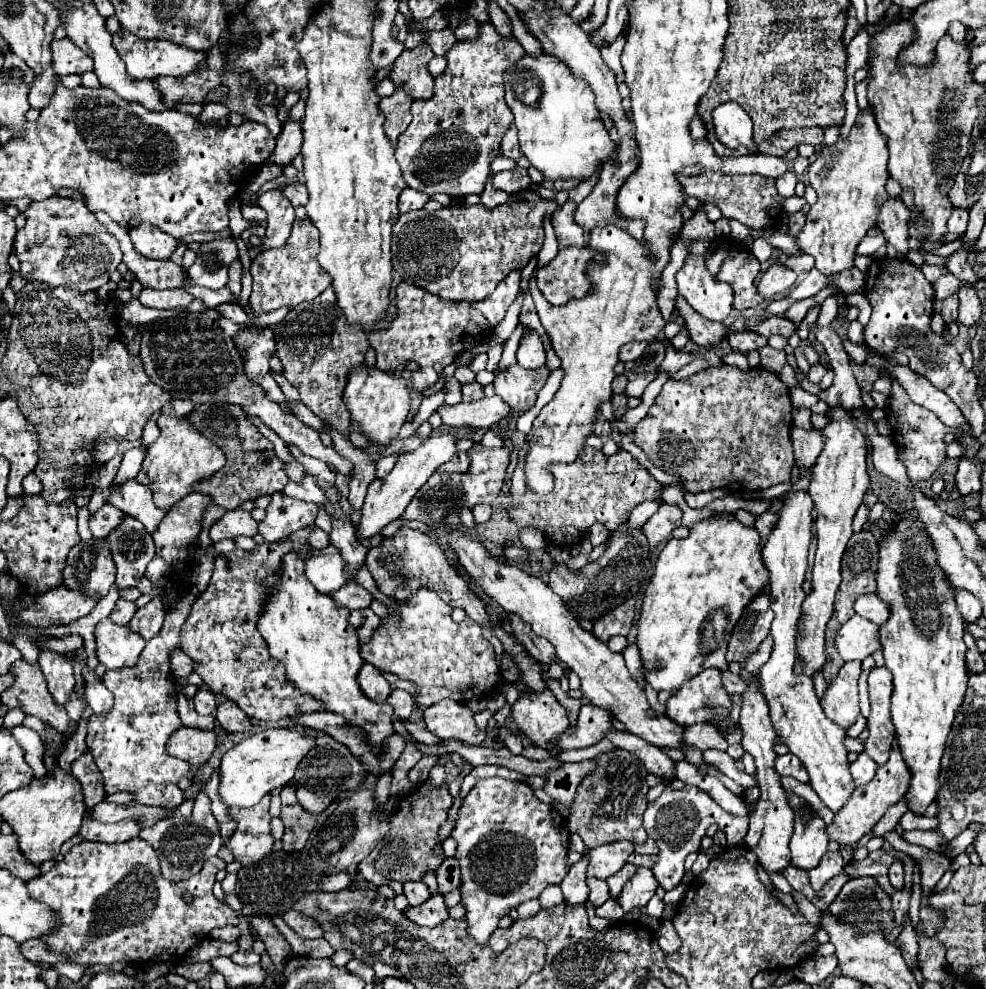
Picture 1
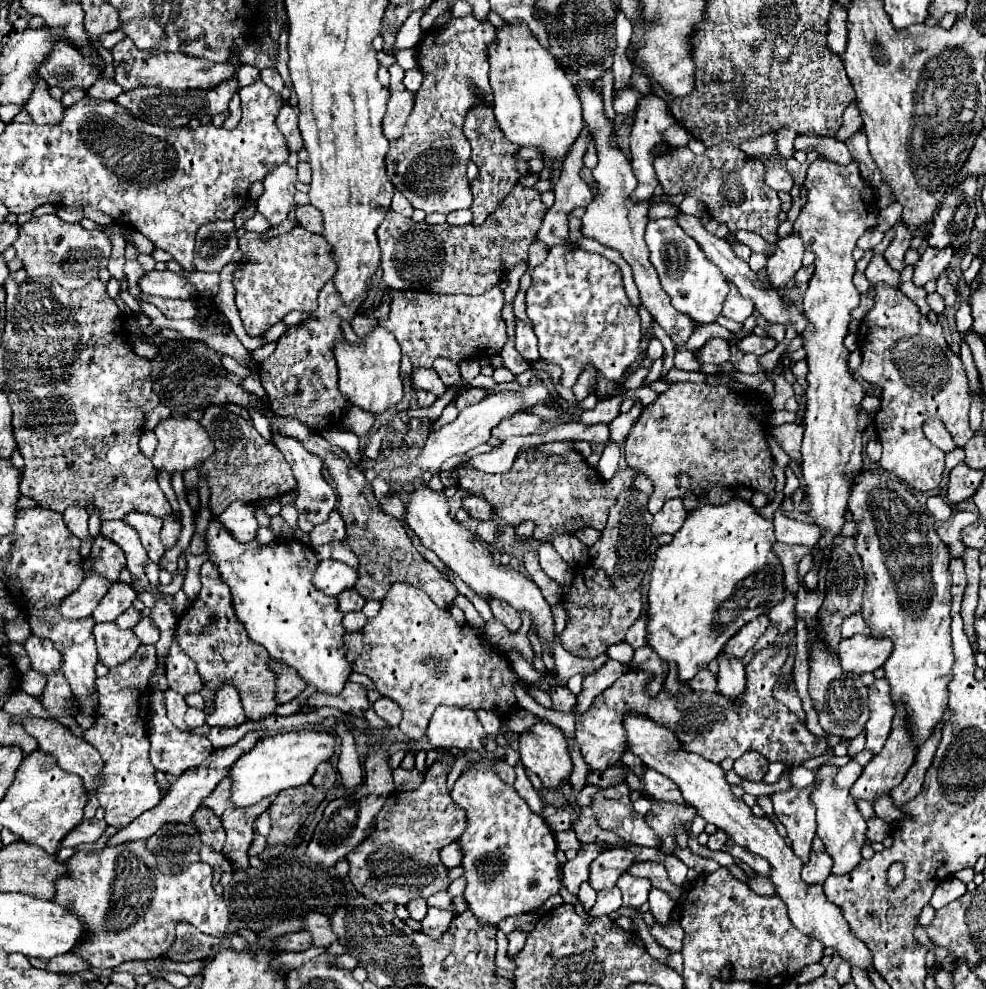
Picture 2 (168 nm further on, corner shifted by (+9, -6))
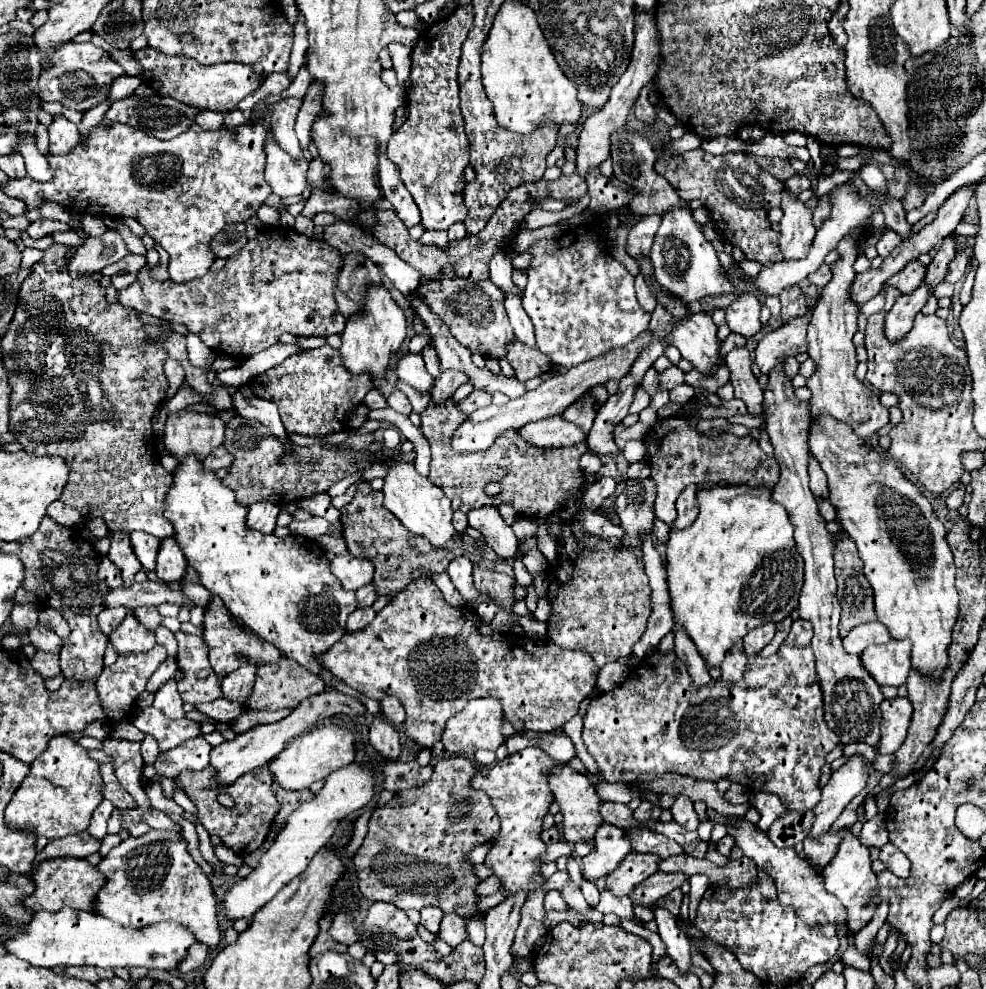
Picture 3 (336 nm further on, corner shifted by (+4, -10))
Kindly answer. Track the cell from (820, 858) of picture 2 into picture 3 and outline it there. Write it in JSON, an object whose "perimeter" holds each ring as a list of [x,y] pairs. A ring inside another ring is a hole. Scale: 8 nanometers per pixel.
{"perimeter":[[[844,828],[834,834],[826,832],[818,840],[810,840],[810,838],[804,840],[804,852],[810,858],[812,866],[826,866],[834,858],[834,852],[838,850],[838,840],[842,838],[842,832],[844,832]]]}

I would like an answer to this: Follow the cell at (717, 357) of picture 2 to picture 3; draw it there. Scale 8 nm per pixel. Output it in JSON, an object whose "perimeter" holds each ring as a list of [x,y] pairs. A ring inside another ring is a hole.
{"perimeter":[[[738,346],[726,354],[726,364],[732,372],[730,382],[734,386],[736,398],[748,406],[750,416],[764,416],[762,396],[764,390],[758,384],[758,378],[752,374],[752,360],[746,346]]]}

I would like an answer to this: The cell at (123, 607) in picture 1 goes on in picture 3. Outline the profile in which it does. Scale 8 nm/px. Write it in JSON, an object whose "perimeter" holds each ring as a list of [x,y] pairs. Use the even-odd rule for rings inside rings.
{"perimeter":[[[136,608],[134,614],[140,620],[140,624],[144,624],[148,630],[154,630],[156,626],[162,624],[162,616],[156,608]]]}

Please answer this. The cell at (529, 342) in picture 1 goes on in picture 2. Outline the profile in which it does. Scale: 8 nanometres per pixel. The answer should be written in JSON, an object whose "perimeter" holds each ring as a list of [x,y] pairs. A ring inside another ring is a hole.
{"perimeter":[[[517,320],[517,326],[515,326],[515,348],[523,360],[527,362],[539,360],[537,336],[533,334],[533,328],[521,320]]]}

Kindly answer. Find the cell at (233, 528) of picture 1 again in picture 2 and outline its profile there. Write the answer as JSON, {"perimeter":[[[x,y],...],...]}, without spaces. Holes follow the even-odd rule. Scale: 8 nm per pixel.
{"perimeter":[[[233,502],[223,514],[217,516],[217,522],[239,542],[251,542],[259,528],[255,510],[245,502]]]}

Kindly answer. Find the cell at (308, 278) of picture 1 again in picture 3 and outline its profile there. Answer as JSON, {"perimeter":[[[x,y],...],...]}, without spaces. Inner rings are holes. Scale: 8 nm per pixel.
{"perimeter":[[[262,228],[256,238],[248,240],[248,244],[230,256],[222,270],[208,272],[198,280],[190,280],[186,284],[176,284],[172,280],[156,280],[150,272],[150,266],[144,266],[138,272],[138,280],[124,290],[118,290],[118,302],[126,308],[132,308],[142,314],[150,314],[158,320],[186,324],[188,330],[200,340],[220,352],[234,358],[248,358],[276,344],[284,332],[292,332],[296,336],[330,336],[340,334],[344,330],[346,318],[336,306],[332,284],[342,268],[340,252],[328,246],[326,242],[318,242],[306,238],[296,230],[286,228]]]}

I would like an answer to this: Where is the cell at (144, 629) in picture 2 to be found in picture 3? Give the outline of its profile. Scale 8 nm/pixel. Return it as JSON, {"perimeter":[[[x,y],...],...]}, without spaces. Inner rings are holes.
{"perimeter":[[[164,626],[156,628],[154,632],[156,632],[156,642],[158,642],[158,644],[162,644],[162,646],[168,650],[168,654],[174,658],[174,656],[176,656],[176,652],[178,652],[178,644],[176,644],[174,634],[172,634],[168,628],[164,628]]]}

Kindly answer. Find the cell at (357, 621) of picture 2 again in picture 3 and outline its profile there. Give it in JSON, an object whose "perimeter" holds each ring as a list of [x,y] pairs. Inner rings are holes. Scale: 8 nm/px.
{"perimeter":[[[356,608],[354,614],[348,616],[348,624],[346,624],[348,632],[356,632],[356,630],[368,626],[374,620],[374,616],[376,616],[374,608]]]}

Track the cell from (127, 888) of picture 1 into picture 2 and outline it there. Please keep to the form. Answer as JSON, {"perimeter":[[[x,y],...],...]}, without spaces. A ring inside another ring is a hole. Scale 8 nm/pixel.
{"perimeter":[[[129,842],[113,848],[105,848],[99,852],[83,852],[77,850],[67,862],[67,874],[55,880],[55,904],[69,908],[73,916],[81,916],[85,920],[85,928],[89,928],[89,940],[73,952],[95,968],[113,968],[127,960],[149,960],[163,958],[175,942],[175,924],[179,920],[191,922],[199,932],[211,934],[217,938],[225,938],[229,930],[229,910],[221,896],[213,890],[213,866],[209,864],[191,864],[183,874],[175,878],[155,878],[155,856],[147,852],[145,842]]]}

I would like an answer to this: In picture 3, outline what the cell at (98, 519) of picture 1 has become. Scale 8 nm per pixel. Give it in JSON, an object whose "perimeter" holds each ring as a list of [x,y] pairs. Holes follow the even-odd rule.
{"perimeter":[[[132,532],[130,540],[132,540],[132,548],[134,548],[138,560],[142,562],[142,568],[154,570],[160,540],[156,536],[150,536],[150,534],[144,534],[144,532]]]}

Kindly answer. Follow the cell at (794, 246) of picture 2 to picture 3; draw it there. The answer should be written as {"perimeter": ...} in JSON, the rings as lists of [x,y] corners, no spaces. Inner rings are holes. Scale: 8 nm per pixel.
{"perimeter":[[[786,188],[782,192],[782,220],[780,220],[780,250],[784,254],[784,260],[798,260],[802,256],[806,256],[806,252],[810,250],[810,244],[814,240],[816,228],[812,222],[812,208],[808,208],[802,200],[798,200],[796,194],[790,194]]]}

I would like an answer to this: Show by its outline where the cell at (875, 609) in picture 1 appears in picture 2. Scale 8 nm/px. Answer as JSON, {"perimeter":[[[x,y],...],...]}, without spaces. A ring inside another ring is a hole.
{"perimeter":[[[859,612],[857,614],[851,614],[843,622],[843,638],[855,636],[855,634],[871,634],[869,632],[869,626],[865,624],[865,620],[863,620],[863,616]]]}

